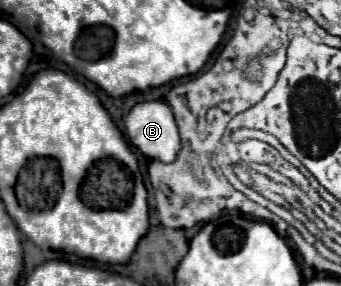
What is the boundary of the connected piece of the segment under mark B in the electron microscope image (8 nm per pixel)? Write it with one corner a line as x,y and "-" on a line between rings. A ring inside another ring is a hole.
162,100
136,104
124,120
130,142
148,158
160,162
176,160
180,136
170,106

